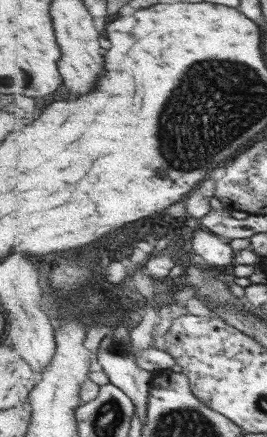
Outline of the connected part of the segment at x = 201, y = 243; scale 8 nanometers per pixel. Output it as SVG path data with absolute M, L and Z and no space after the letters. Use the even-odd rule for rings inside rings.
M207 228L197 229L191 236L193 254L202 257L206 265L229 266L234 263L235 250L225 238Z

